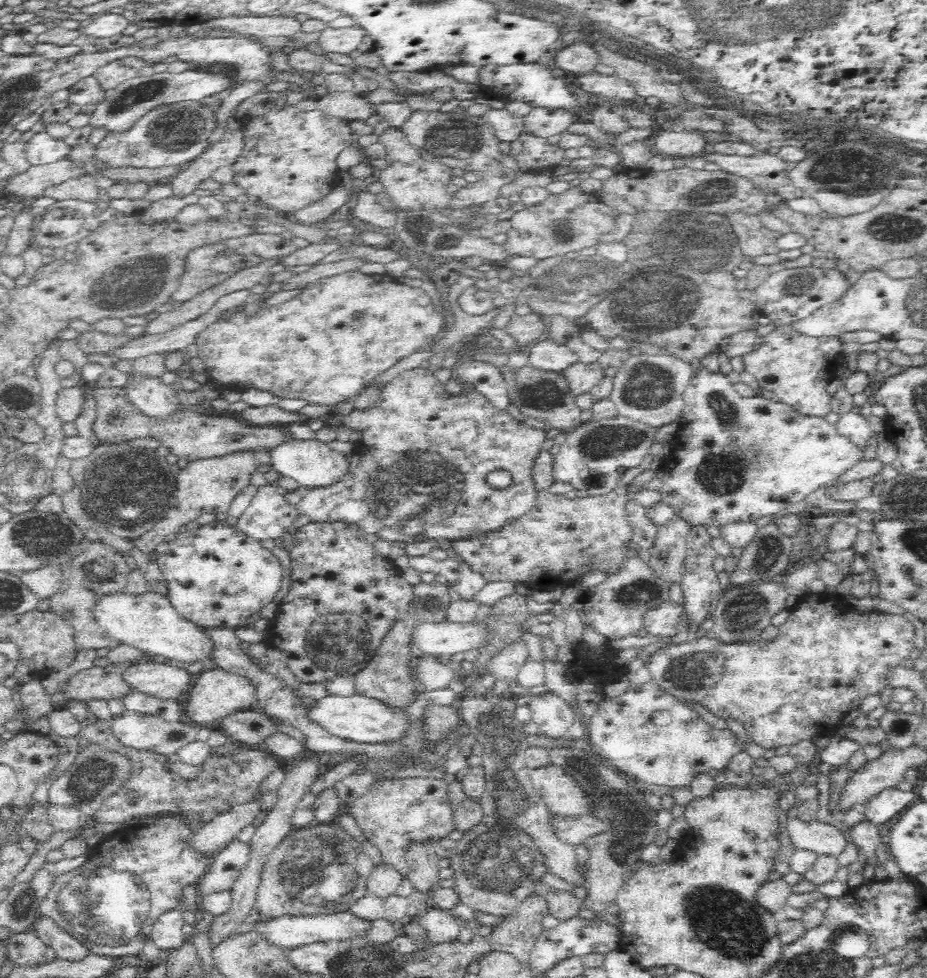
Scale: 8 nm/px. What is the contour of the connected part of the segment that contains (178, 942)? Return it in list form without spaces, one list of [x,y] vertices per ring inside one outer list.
[[[172,909],[163,912],[153,924],[150,940],[164,953],[175,948],[180,948],[187,939],[182,934],[184,928],[184,916],[182,911]]]

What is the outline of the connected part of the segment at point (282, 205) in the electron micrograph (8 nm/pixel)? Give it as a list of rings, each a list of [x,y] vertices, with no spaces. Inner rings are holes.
[[[297,105],[274,107],[268,114],[242,122],[244,152],[234,162],[236,182],[240,182],[248,194],[260,197],[260,202],[272,205],[276,210],[294,212],[304,205],[318,200],[336,184],[345,181],[335,160],[344,148],[355,145],[355,135],[348,120],[328,115],[321,110],[302,111]]]

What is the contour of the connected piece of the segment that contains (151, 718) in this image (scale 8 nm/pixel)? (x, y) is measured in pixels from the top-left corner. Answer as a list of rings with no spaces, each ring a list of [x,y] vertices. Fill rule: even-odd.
[[[124,711],[113,722],[113,732],[125,746],[135,749],[136,751],[149,751],[158,756],[166,758],[166,756],[174,755],[177,751],[196,740],[197,731],[192,724],[186,722],[171,722],[164,718],[154,715],[144,715],[131,711]]]

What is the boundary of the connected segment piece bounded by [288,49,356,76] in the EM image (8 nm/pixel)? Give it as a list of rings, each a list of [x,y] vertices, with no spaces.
[[[298,49],[288,56],[288,64],[295,69],[302,69],[309,74],[323,74],[327,76],[332,73],[350,75],[356,73],[356,69],[332,63],[325,55],[315,54],[309,49]]]

